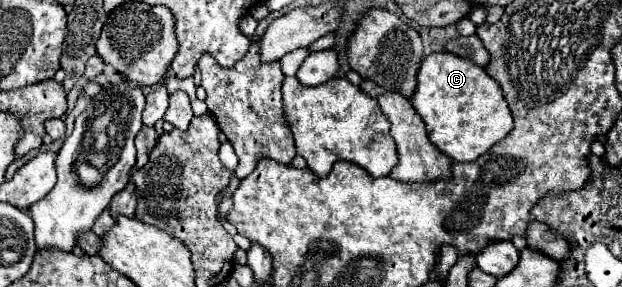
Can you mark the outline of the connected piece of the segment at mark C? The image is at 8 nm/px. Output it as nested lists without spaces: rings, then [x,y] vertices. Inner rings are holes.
[[[446,51],[424,57],[412,105],[426,123],[430,141],[458,163],[476,161],[512,131],[512,115],[500,85],[484,73],[484,67]]]

